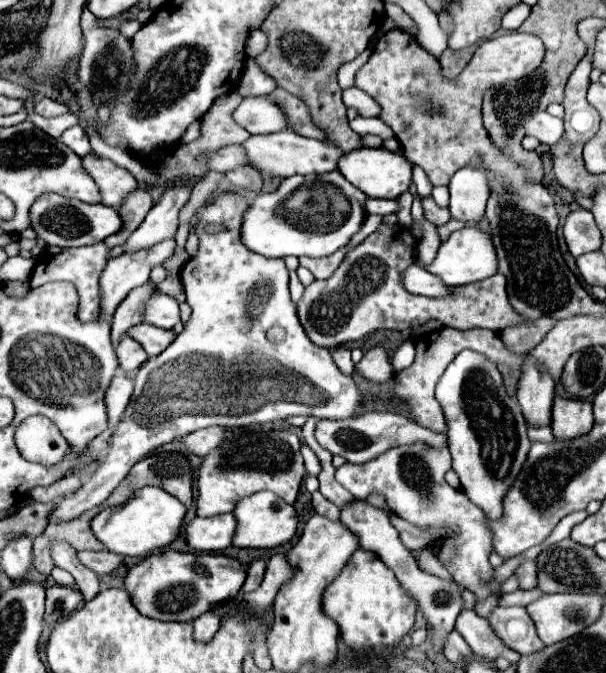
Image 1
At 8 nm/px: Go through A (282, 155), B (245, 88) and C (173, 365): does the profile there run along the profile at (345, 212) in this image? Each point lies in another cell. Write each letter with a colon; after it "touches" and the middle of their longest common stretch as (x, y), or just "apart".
A: touches (307, 174)
B: apart
C: touches (243, 243)

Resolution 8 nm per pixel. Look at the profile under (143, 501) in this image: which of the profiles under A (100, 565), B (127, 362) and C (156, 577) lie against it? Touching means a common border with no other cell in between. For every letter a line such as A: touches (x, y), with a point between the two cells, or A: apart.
A: touches (114, 553)
B: apart
C: touches (153, 553)

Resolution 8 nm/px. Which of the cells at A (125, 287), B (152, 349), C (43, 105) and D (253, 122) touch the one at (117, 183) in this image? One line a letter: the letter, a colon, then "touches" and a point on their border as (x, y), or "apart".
A: apart
B: apart
C: apart
D: apart

